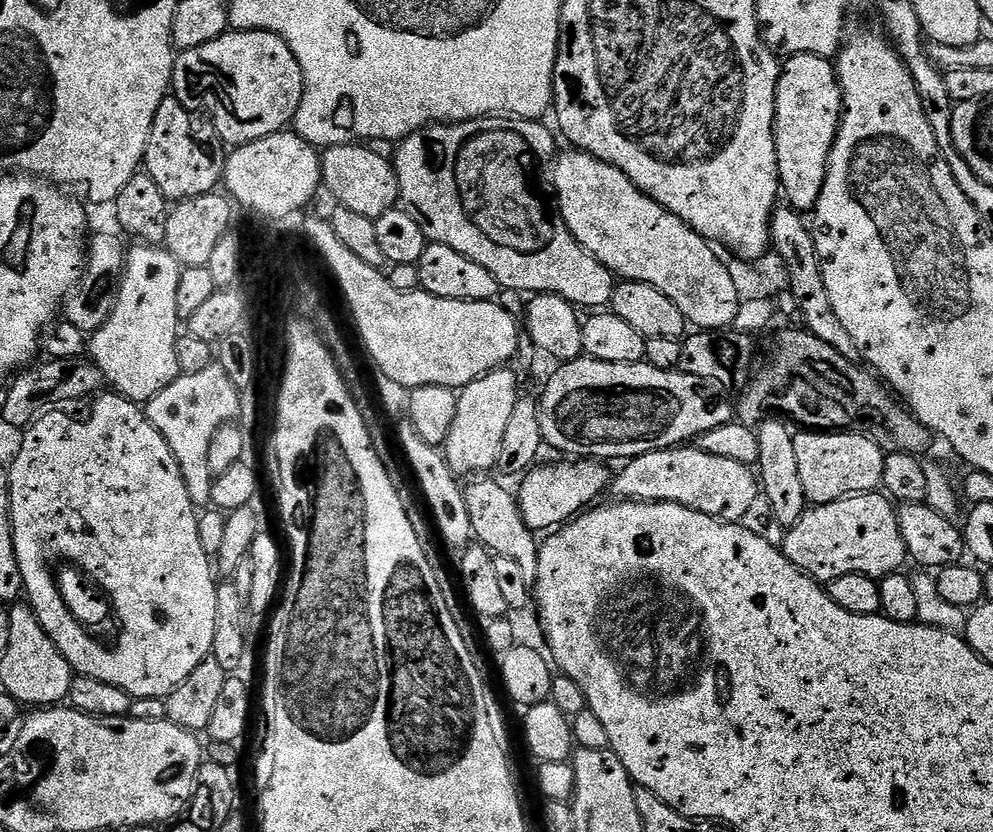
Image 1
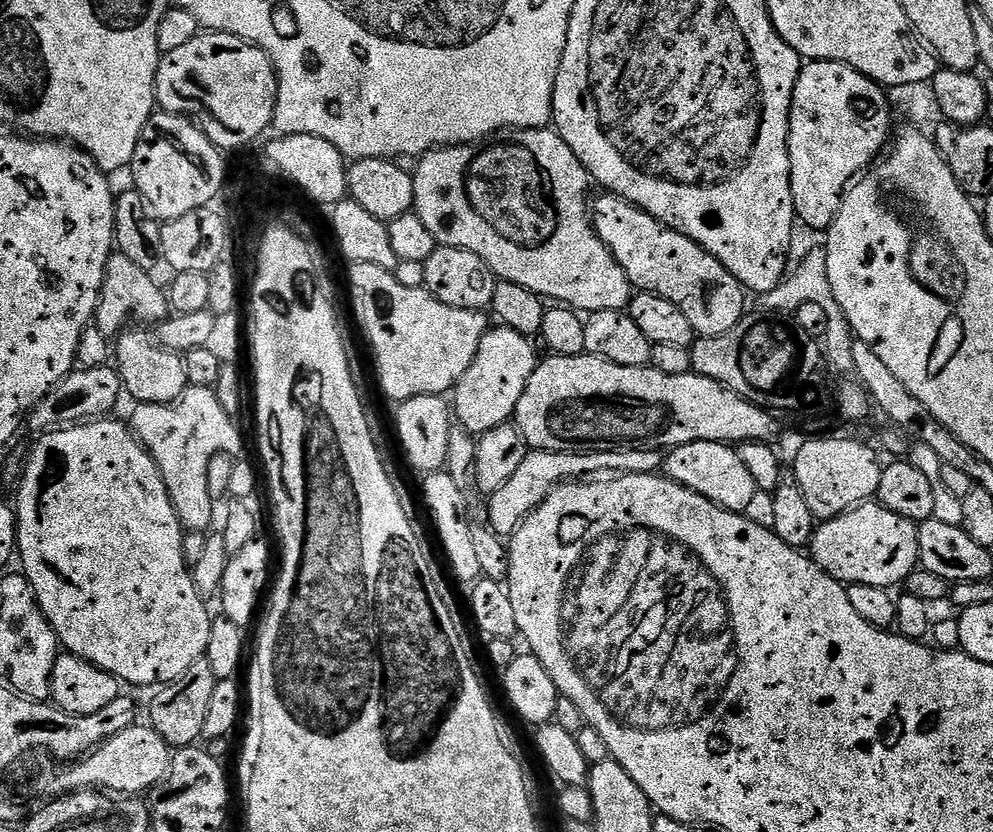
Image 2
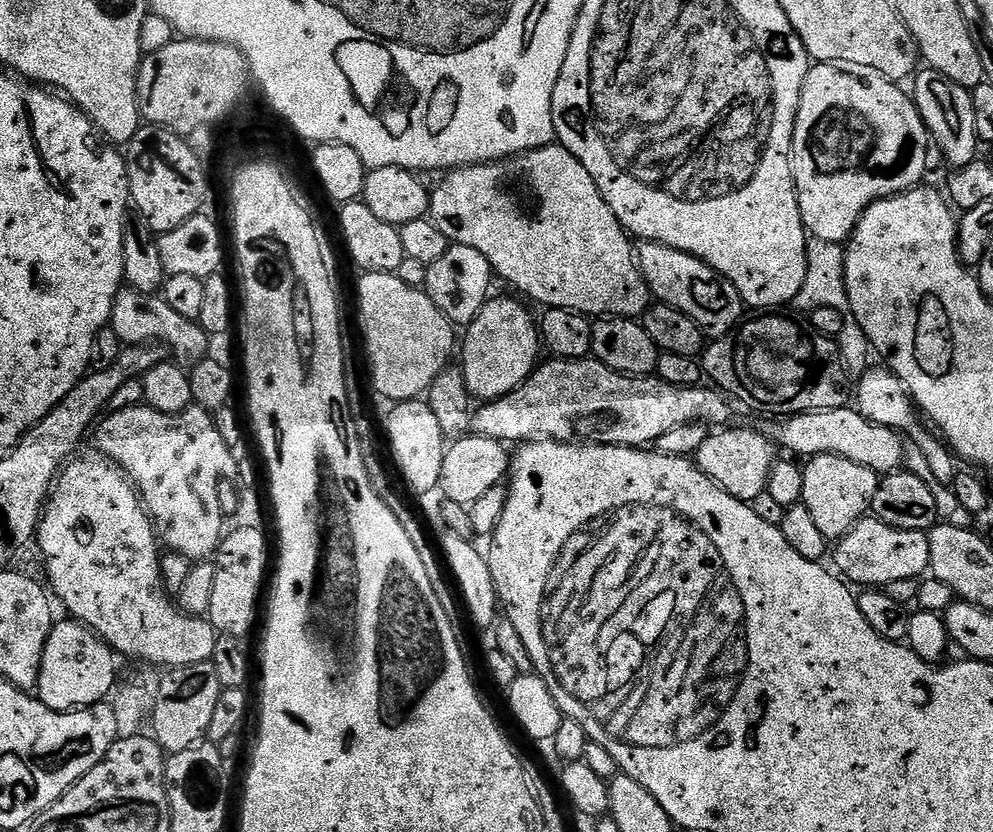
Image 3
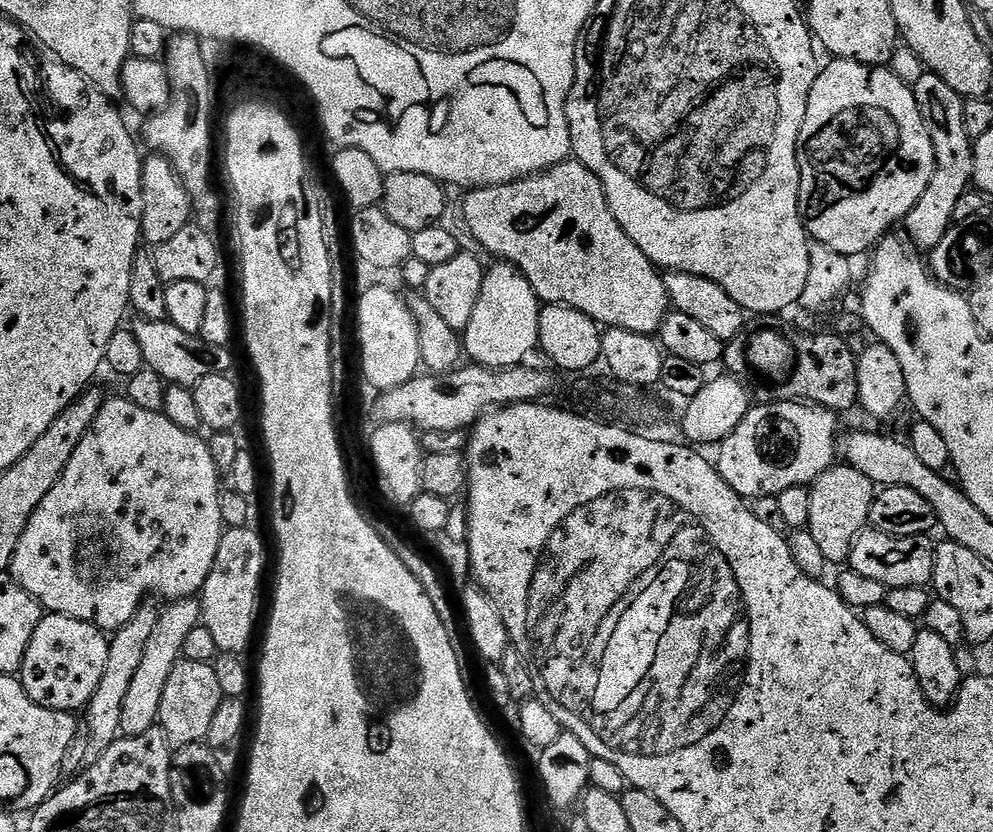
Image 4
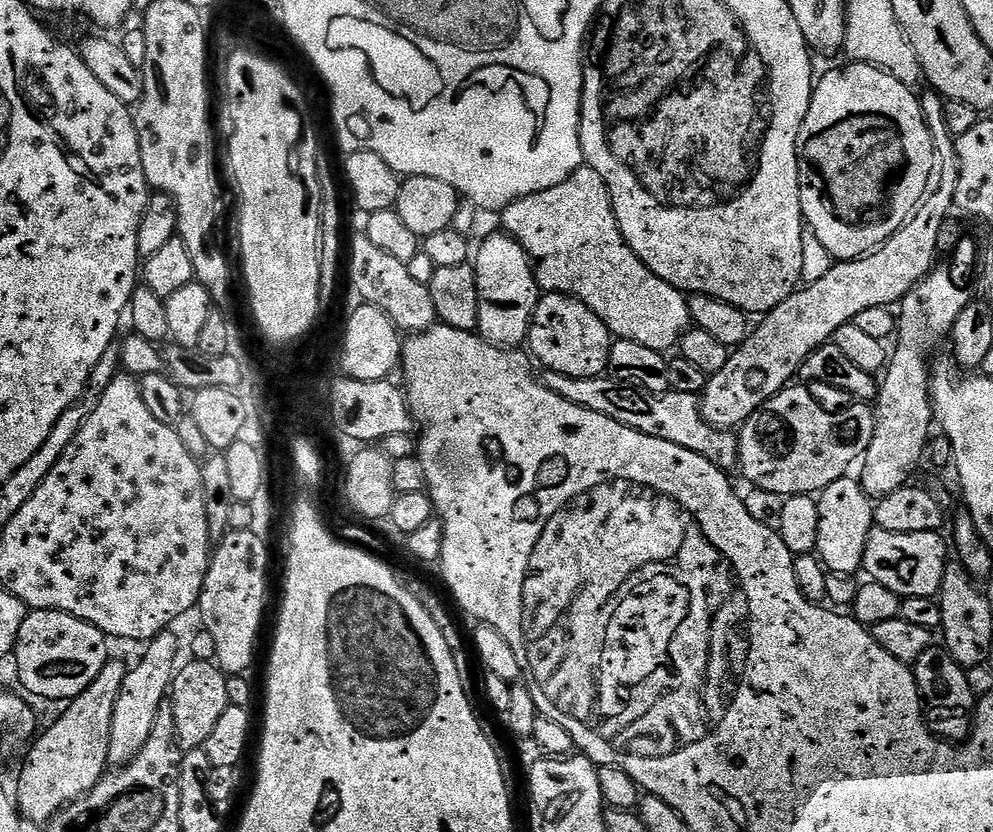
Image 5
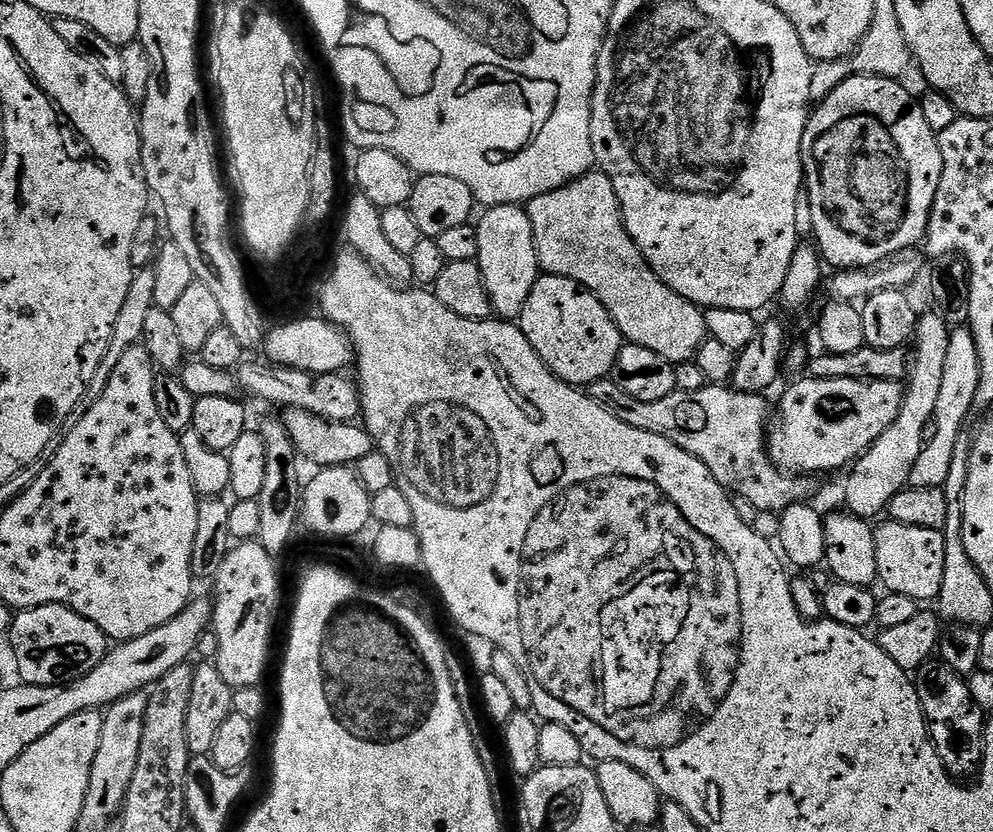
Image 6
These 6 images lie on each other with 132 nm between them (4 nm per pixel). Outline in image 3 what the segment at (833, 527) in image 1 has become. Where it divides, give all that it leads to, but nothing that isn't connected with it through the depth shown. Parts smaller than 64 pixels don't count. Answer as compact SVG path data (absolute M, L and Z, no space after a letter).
M875 518L859 520L835 545L835 571L845 581L860 586L885 586L898 579L923 577L929 571L930 542L927 535L914 530L898 530Z

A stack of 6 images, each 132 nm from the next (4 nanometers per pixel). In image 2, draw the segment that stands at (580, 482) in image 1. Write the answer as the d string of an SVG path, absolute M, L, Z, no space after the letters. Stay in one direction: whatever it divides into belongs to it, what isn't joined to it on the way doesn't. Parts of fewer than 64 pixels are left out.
M623 449L610 452L552 452L529 451L506 485L489 495L488 526L501 538L508 538L518 529L521 521L544 501L553 488L563 482L581 479L582 474L592 476L602 470L628 475L630 473L657 473L663 469L665 455L659 449Z

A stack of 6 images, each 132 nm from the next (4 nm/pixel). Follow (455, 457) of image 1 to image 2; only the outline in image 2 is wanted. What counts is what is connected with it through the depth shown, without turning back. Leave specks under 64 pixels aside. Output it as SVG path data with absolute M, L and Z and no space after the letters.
M492 326L484 333L474 362L462 374L454 389L454 416L459 427L473 434L494 430L499 424L509 423L515 417L516 403L526 390L526 382L534 374L538 363L533 341L522 333L505 326Z

